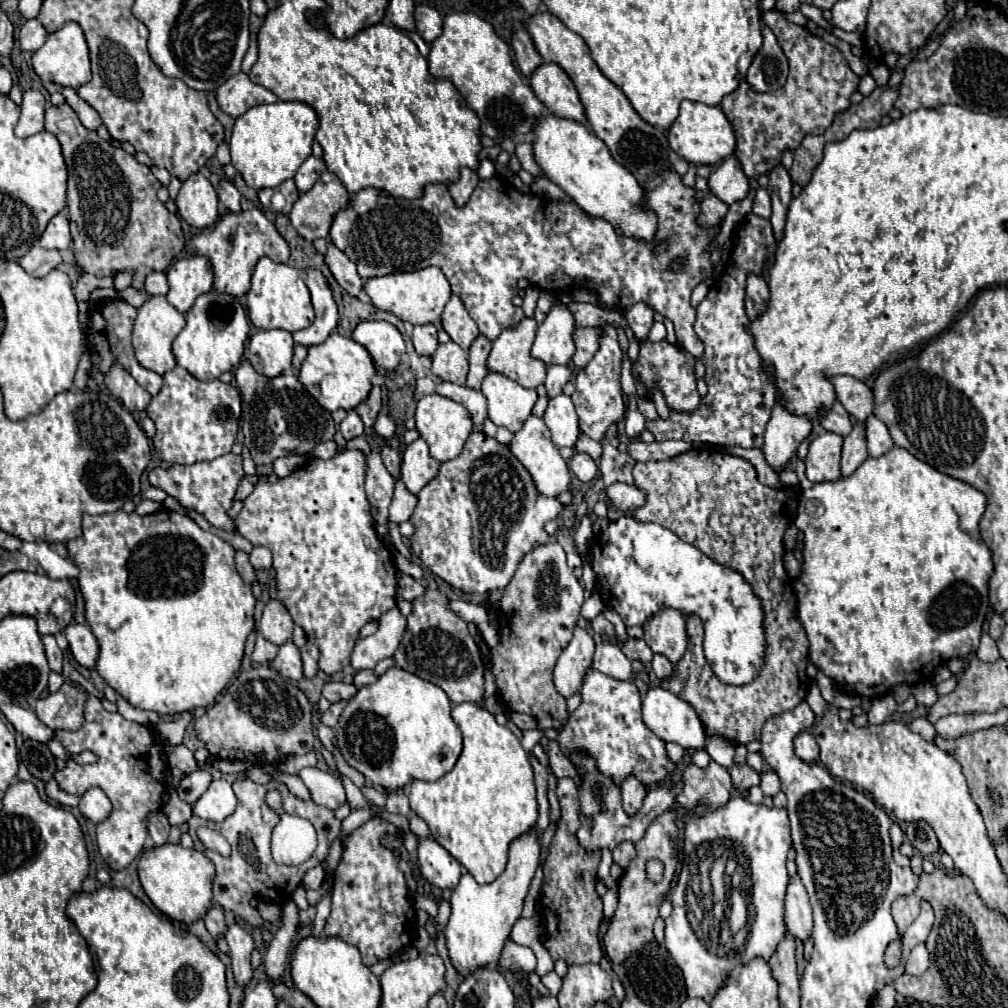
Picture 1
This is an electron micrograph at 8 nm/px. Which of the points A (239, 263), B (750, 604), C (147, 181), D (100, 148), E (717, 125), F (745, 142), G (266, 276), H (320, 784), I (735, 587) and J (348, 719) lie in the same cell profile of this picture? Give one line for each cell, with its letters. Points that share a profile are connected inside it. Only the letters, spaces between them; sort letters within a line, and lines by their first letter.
A
B I
C D
E
F
G
H
J

